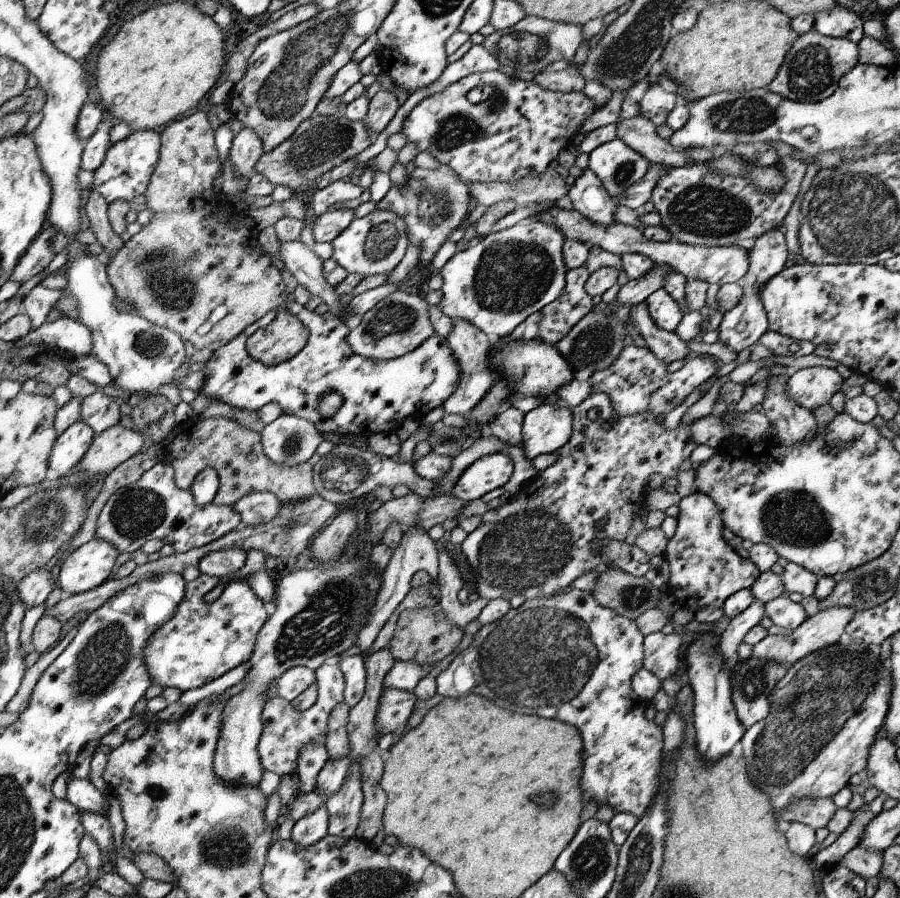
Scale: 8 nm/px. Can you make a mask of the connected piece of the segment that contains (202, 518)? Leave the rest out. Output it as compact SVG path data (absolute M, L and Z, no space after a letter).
M158 463L156 466L143 472L140 479L127 487L118 489L106 502L96 522L95 536L111 542L120 553L133 553L147 540L162 540L164 544L177 547L178 551L185 552L197 549L208 543L218 540L235 530L243 516L230 505L217 505L212 502L206 506L199 505L191 489L180 489L175 482L175 468L170 463Z

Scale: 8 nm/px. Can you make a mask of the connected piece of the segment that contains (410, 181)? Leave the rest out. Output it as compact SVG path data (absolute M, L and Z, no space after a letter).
M440 163L434 169L415 167L403 185L394 183L379 202L378 208L404 219L409 242L421 250L416 271L431 263L451 233L465 221L471 199L470 189L468 182L463 181L447 164Z

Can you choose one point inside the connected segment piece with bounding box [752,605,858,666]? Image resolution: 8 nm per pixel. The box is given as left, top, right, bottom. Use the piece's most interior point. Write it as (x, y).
(823, 629)

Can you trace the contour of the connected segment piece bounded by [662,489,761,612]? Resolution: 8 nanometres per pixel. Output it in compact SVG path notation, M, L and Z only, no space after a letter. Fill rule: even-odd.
M694 489L693 493L681 498L679 502L679 514L677 516L677 528L674 536L667 542L667 547L662 554L668 562L670 578L667 582L667 592L672 593L681 607L697 612L706 606L721 608L724 601L740 589L750 589L754 581L761 573L758 567L746 554L738 549L733 549L722 537L725 528L721 521L721 512L716 503L709 496L699 493Z

